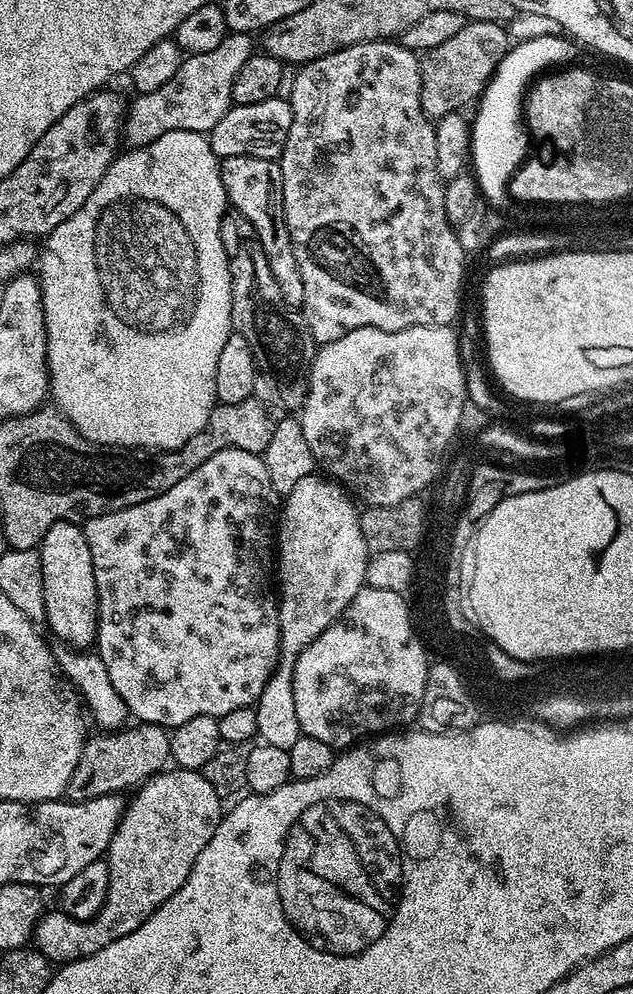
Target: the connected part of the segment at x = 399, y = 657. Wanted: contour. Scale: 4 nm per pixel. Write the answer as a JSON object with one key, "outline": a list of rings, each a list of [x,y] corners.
{"outline":[[[360,590],[349,604],[341,619],[326,629],[323,634],[302,654],[298,654],[292,671],[294,682],[294,710],[298,714],[298,726],[303,735],[319,738],[326,746],[347,750],[365,738],[396,730],[399,724],[408,724],[417,719],[422,706],[422,694],[426,690],[424,656],[412,640],[408,629],[408,616],[404,616],[404,604],[387,590]]]}

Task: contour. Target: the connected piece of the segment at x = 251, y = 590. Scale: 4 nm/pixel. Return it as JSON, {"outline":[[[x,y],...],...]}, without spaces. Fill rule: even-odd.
{"outline":[[[233,448],[218,450],[218,454],[206,458],[206,462],[202,462],[202,466],[198,466],[192,473],[186,474],[186,478],[182,478],[182,482],[170,486],[170,490],[166,490],[146,502],[126,506],[122,510],[114,510],[110,514],[98,514],[94,518],[83,521],[82,527],[86,534],[86,546],[90,546],[90,562],[94,562],[94,586],[96,587],[96,643],[94,648],[106,666],[106,674],[110,674],[110,682],[114,682],[114,690],[118,690],[118,698],[122,698],[122,702],[126,702],[129,713],[133,717],[137,716],[135,718],[137,721],[156,724],[159,728],[171,730],[182,726],[182,722],[190,722],[190,718],[199,716],[218,718],[222,714],[230,714],[230,710],[253,707],[262,694],[266,682],[272,677],[276,665],[280,663],[280,606],[274,595],[274,533],[278,528],[278,497],[274,486],[270,486],[270,474],[266,474],[263,459],[257,453],[246,450],[234,450]]]}

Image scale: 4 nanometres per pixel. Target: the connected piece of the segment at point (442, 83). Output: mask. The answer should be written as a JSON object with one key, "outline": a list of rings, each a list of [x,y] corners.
{"outline":[[[481,20],[465,22],[454,38],[442,42],[442,46],[434,46],[434,50],[426,53],[420,65],[420,97],[424,113],[429,118],[439,118],[467,109],[467,104],[475,105],[483,96],[509,47],[510,37],[504,24]]]}

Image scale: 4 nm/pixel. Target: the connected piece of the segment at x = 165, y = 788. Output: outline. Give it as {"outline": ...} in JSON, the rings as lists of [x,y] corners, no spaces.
{"outline":[[[172,766],[139,785],[131,793],[132,800],[130,796],[127,801],[106,853],[108,893],[100,908],[100,914],[90,920],[51,920],[48,914],[41,915],[34,929],[36,951],[41,952],[53,965],[63,966],[90,954],[98,954],[98,950],[110,946],[110,942],[118,942],[118,938],[126,938],[126,934],[138,930],[138,926],[142,926],[142,922],[146,922],[150,914],[161,908],[186,882],[198,854],[202,854],[206,842],[214,838],[214,830],[218,830],[222,815],[219,795],[221,793],[217,785],[210,783],[203,771],[194,768]]]}

